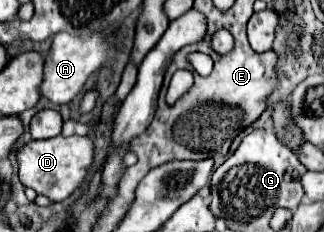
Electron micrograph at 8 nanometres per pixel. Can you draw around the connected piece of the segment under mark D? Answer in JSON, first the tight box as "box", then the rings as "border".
{"box":[16,136,94,202],"border":[[[56,136],[48,140],[30,140],[28,144],[16,150],[16,158],[18,158],[18,176],[24,186],[36,190],[36,194],[50,198],[52,202],[62,202],[84,180],[94,158],[94,144],[88,136],[70,136],[70,138]]]}

